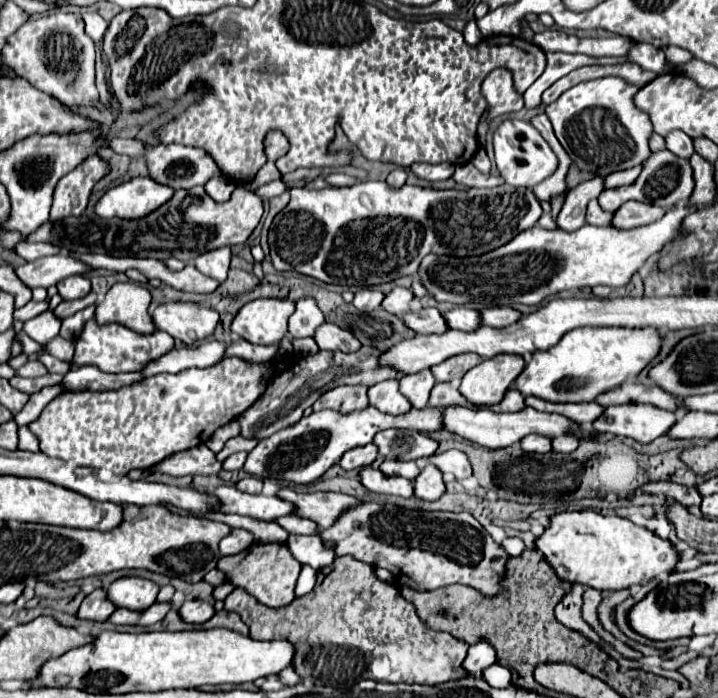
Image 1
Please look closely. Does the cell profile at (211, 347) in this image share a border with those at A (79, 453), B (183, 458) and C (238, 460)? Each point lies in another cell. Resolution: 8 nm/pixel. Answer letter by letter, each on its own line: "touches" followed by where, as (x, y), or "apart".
A: touches (185, 369)
B: apart
C: apart

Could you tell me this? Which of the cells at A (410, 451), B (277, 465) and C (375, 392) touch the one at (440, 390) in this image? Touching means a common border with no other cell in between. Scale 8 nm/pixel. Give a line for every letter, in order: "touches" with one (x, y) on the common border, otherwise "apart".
A: apart
B: touches (436, 406)
C: apart

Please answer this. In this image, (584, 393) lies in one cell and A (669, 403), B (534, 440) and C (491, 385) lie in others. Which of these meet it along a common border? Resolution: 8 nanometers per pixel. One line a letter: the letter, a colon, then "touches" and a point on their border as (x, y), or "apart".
A: touches (608, 391)
B: apart
C: touches (517, 375)

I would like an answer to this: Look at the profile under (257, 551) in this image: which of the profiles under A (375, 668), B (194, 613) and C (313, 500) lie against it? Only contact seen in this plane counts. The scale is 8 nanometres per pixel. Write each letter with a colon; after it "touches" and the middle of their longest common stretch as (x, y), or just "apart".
A: touches (260, 601)
B: apart
C: apart

